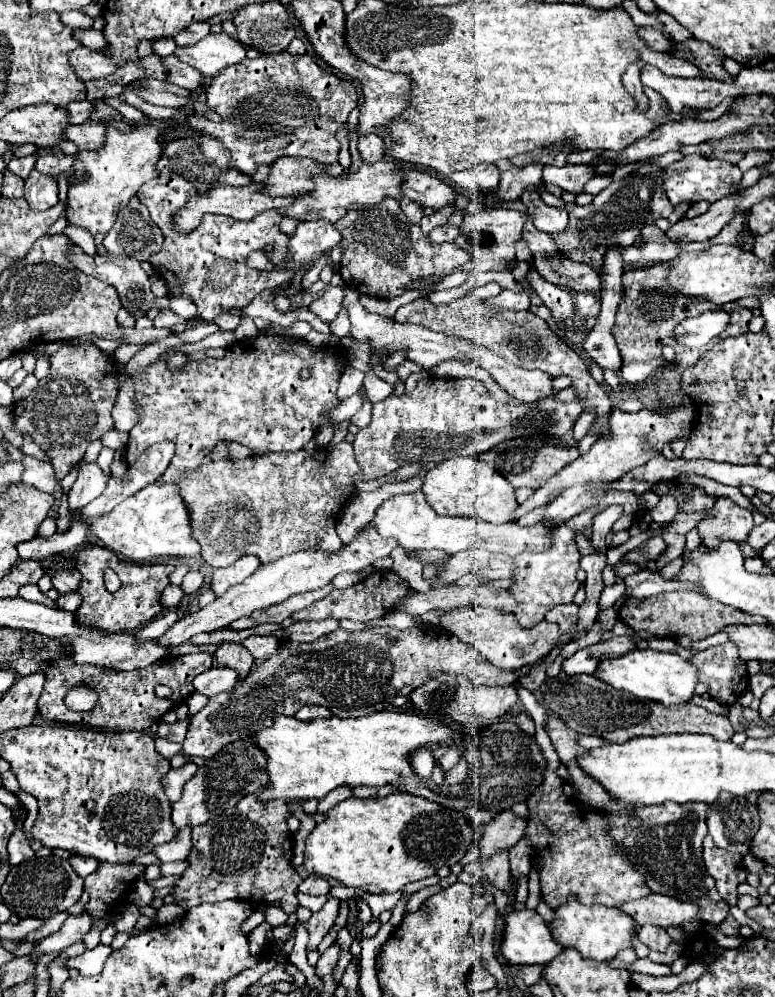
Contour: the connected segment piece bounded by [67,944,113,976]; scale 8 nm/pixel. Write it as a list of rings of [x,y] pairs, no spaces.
[[[99,944],[95,950],[83,952],[77,958],[69,958],[67,968],[79,968],[81,976],[97,976],[103,970],[103,964],[111,952],[113,952],[111,946]]]

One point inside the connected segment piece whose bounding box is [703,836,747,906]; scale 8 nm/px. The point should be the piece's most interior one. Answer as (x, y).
(727, 868)

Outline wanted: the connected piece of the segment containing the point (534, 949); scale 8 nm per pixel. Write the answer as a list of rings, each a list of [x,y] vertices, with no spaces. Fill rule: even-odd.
[[[523,908],[505,914],[499,954],[507,962],[549,964],[561,950],[563,946],[553,940],[547,922],[535,910]]]

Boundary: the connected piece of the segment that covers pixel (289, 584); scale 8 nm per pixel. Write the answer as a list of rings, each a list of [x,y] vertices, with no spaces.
[[[371,522],[349,544],[341,544],[341,548],[337,552],[323,552],[317,548],[315,550],[299,550],[289,556],[277,558],[275,562],[261,564],[261,568],[255,570],[251,576],[247,576],[241,584],[229,588],[223,596],[213,600],[209,606],[201,608],[195,614],[187,614],[183,620],[179,620],[175,626],[171,626],[167,630],[167,634],[159,638],[159,642],[165,642],[165,646],[181,646],[187,640],[191,640],[191,636],[195,636],[199,632],[215,632],[215,630],[227,628],[233,620],[251,616],[251,612],[255,612],[255,610],[263,610],[267,606],[283,602],[285,598],[289,598],[293,594],[309,592],[309,590],[317,590],[317,588],[325,586],[339,572],[363,570],[363,568],[371,566],[375,560],[387,558],[395,546],[397,546],[395,538],[383,538]]]

